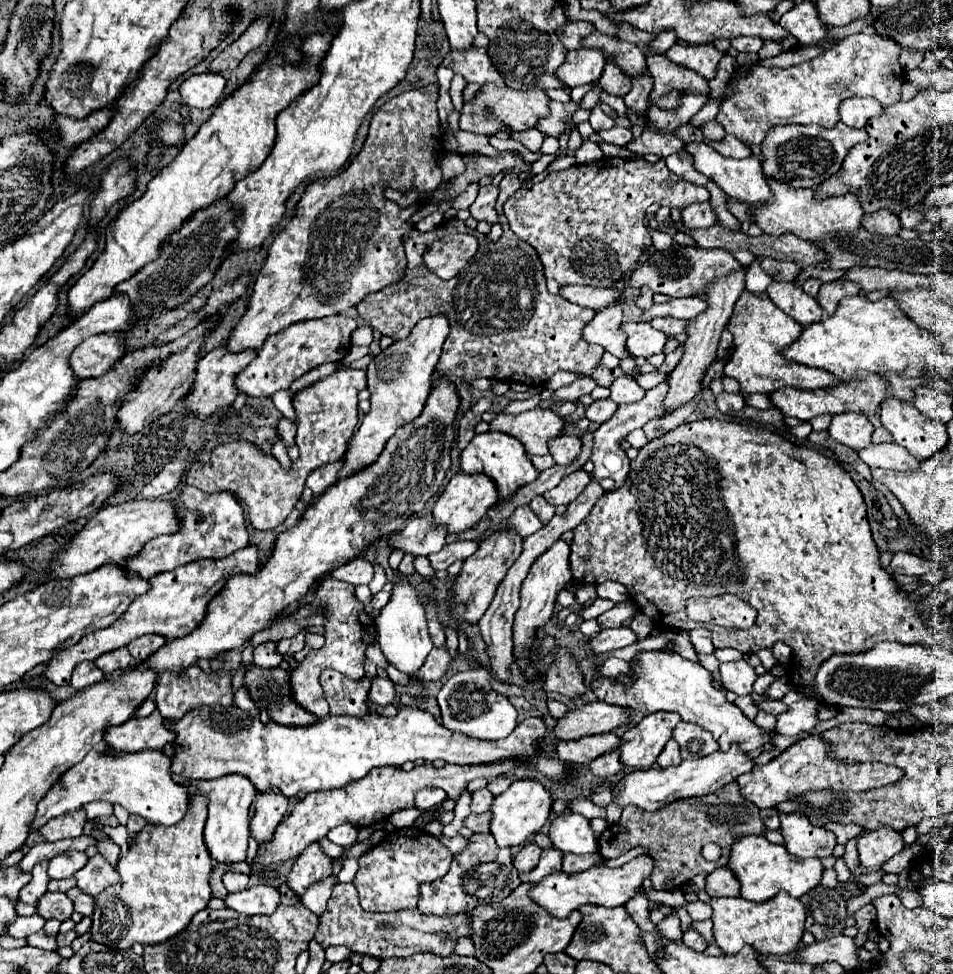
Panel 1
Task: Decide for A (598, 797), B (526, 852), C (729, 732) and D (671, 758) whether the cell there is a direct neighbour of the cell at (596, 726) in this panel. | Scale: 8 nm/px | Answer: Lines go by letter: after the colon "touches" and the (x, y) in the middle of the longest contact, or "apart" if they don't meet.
A: apart
B: apart
C: touches (611, 703)
D: apart

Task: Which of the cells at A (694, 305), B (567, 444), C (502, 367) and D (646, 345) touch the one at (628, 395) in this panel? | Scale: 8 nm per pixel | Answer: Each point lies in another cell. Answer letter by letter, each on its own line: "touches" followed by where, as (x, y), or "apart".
A: apart
B: apart
C: touches (615, 379)
D: apart

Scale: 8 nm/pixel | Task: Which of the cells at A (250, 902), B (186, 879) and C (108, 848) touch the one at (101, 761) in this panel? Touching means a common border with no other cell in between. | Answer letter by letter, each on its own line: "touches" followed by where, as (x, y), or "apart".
A: apart
B: touches (180, 819)
C: apart

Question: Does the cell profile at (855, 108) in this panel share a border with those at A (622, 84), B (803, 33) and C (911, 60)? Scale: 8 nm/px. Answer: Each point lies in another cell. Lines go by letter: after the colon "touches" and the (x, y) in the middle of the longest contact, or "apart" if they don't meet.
A: apart
B: apart
C: apart

